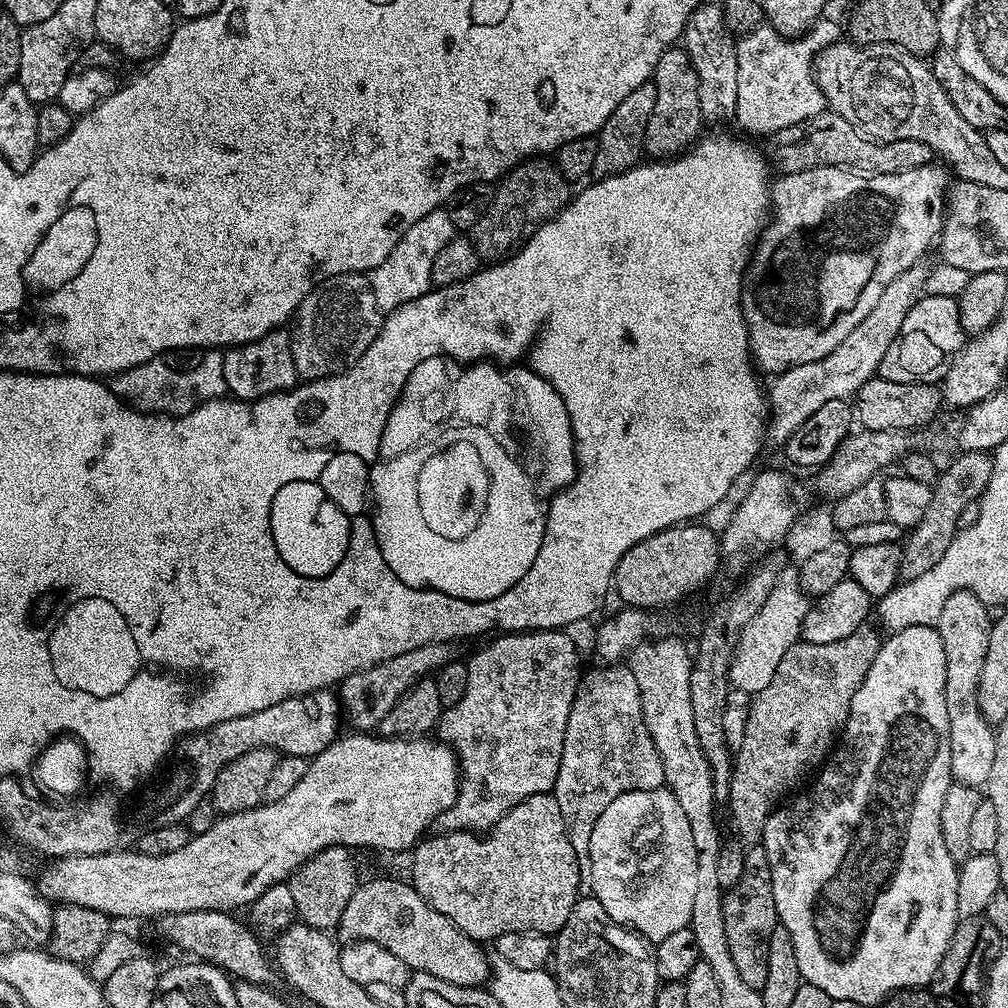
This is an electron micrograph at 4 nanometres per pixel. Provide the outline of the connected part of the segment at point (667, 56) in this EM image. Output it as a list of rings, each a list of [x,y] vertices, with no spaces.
[[[673,46],[664,51],[662,58],[658,58],[651,83],[656,85],[658,99],[654,101],[654,114],[650,114],[646,122],[644,151],[652,158],[679,156],[697,143],[701,135],[700,124],[702,125],[698,102],[698,74],[694,70],[694,62],[690,62],[683,47]]]

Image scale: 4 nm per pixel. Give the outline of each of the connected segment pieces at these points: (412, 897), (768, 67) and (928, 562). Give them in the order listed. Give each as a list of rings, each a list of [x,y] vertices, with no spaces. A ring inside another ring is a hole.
[[[368,880],[357,883],[350,903],[346,905],[345,912],[338,925],[339,939],[344,942],[353,940],[365,940],[376,942],[390,954],[402,958],[402,962],[415,972],[434,974],[434,978],[442,978],[442,982],[450,982],[454,986],[466,986],[467,988],[479,988],[487,985],[490,980],[490,956],[483,952],[481,945],[471,940],[465,932],[458,930],[450,918],[438,914],[418,895],[411,883],[400,880]]]
[[[822,16],[812,27],[798,37],[781,35],[776,28],[763,24],[747,35],[739,37],[736,44],[738,54],[738,99],[735,103],[735,123],[754,134],[769,136],[780,129],[798,125],[803,121],[814,120],[818,113],[825,111],[827,100],[815,78],[815,57],[820,50],[834,45],[843,39],[844,28],[832,18]]]
[[[962,452],[955,457],[957,460],[948,469],[941,471],[932,485],[932,497],[926,514],[922,514],[922,522],[915,524],[907,533],[902,547],[902,566],[900,567],[901,581],[919,578],[926,570],[934,570],[934,566],[946,554],[950,542],[958,531],[958,517],[966,504],[979,501],[992,473],[992,458],[986,452]]]

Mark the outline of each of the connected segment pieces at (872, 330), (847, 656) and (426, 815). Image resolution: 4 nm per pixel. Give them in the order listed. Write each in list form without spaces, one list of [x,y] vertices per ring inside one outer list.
[[[917,262],[912,268],[898,274],[882,293],[882,298],[874,304],[874,310],[855,326],[854,330],[830,354],[818,362],[806,362],[806,366],[794,366],[790,370],[779,373],[776,380],[766,392],[770,405],[770,415],[766,429],[766,440],[769,445],[783,446],[788,439],[826,402],[848,400],[855,397],[856,391],[873,379],[880,371],[880,363],[886,350],[890,350],[890,342],[898,338],[898,330],[902,330],[902,322],[906,322],[906,314],[916,305],[924,292],[926,268]]]
[[[862,627],[850,634],[850,638],[841,638],[838,642],[797,642],[790,646],[790,650],[786,650],[786,655],[782,662],[778,662],[778,670],[774,670],[774,678],[770,678],[769,684],[762,686],[762,690],[751,697],[747,705],[746,738],[742,738],[742,746],[734,752],[732,781],[728,784],[726,801],[726,807],[732,811],[732,824],[737,832],[735,835],[745,845],[755,845],[763,837],[769,816],[789,795],[787,792],[798,787],[808,775],[811,777],[837,747],[850,718],[850,702],[854,702],[854,694],[858,686],[862,686],[874,662],[874,654],[878,654],[882,643],[882,636],[879,636],[881,633],[873,628]]]
[[[353,731],[348,735],[352,736],[347,736],[347,734],[341,735],[333,744],[326,746],[326,750],[322,750],[317,756],[311,757],[306,774],[302,774],[302,782],[297,782],[294,785],[294,790],[290,790],[290,794],[286,794],[286,798],[261,802],[257,808],[251,808],[250,810],[221,815],[219,818],[216,818],[220,820],[214,821],[205,832],[200,832],[197,836],[195,833],[195,835],[188,839],[186,846],[182,846],[182,850],[174,850],[170,854],[151,856],[139,850],[125,850],[123,852],[107,852],[106,854],[62,856],[53,859],[51,862],[45,863],[48,865],[40,872],[38,887],[41,895],[50,902],[63,902],[73,904],[74,906],[86,906],[90,910],[98,910],[102,914],[106,914],[109,918],[133,916],[136,920],[148,920],[151,916],[153,918],[177,916],[179,912],[189,912],[190,910],[231,913],[233,910],[236,910],[232,908],[247,909],[259,896],[266,894],[266,890],[270,890],[270,886],[285,883],[288,877],[297,868],[301,868],[311,856],[318,854],[322,850],[326,850],[330,846],[342,846],[349,850],[357,850],[356,848],[377,848],[380,852],[406,851],[405,853],[415,849],[421,837],[429,831],[427,828],[431,829],[438,817],[446,810],[450,810],[450,806],[454,806],[454,802],[458,798],[458,790],[460,789],[460,761],[456,759],[455,752],[452,751],[449,745],[436,738],[428,740],[432,738],[382,736],[357,731]]]

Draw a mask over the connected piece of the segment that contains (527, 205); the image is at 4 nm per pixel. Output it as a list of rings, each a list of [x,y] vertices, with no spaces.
[[[529,158],[517,164],[516,167],[509,168],[495,185],[490,206],[480,215],[478,222],[474,222],[470,230],[472,245],[476,253],[480,255],[481,261],[499,262],[508,259],[512,253],[520,251],[527,240],[547,220],[553,220],[562,209],[567,208],[570,199],[568,188],[570,188],[569,181],[565,180],[551,159]]]

